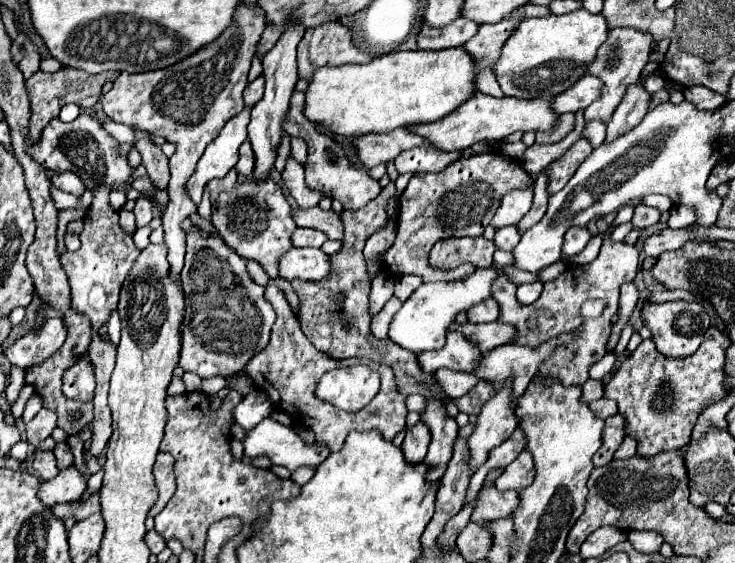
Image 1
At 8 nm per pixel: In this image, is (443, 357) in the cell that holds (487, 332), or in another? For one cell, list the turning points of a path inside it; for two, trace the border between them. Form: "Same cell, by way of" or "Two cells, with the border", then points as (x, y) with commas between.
Two cells, with the border (449, 332), (457, 331), (462, 333), (482, 353)

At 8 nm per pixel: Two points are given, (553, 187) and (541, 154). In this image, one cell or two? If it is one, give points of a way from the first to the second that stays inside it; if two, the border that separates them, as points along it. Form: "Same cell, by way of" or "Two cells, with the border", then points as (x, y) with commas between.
Two cells, with the border (544, 172), (544, 169), (552, 161), (560, 159), (581, 138)

